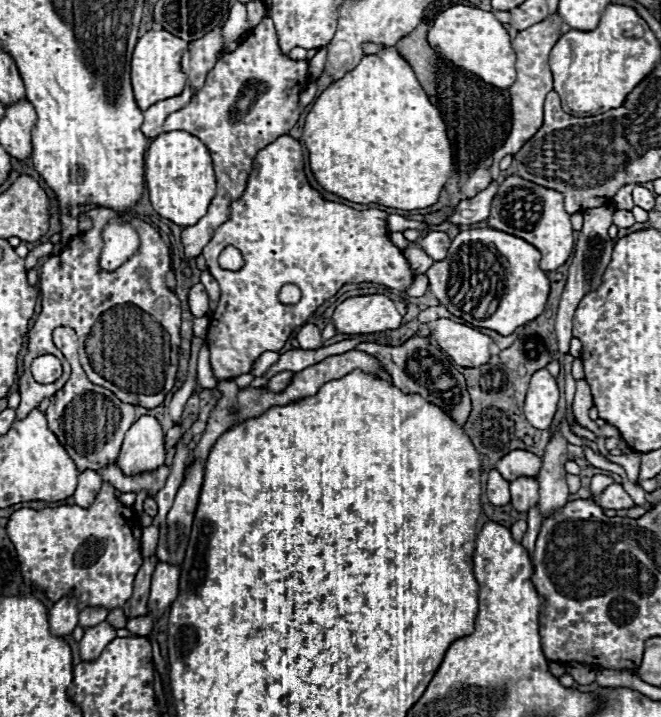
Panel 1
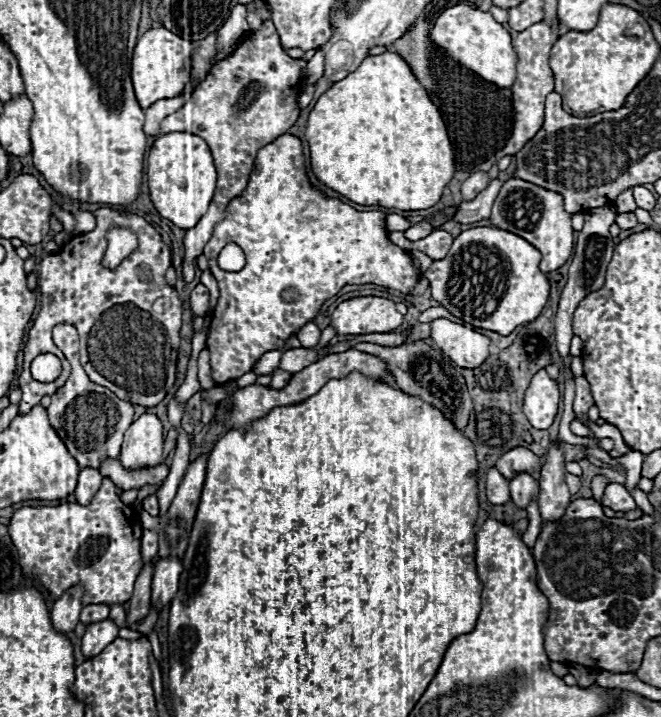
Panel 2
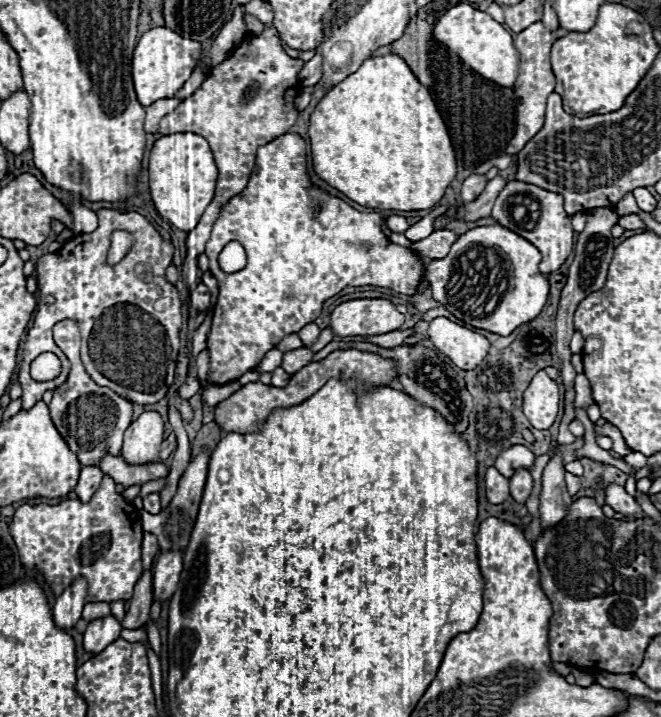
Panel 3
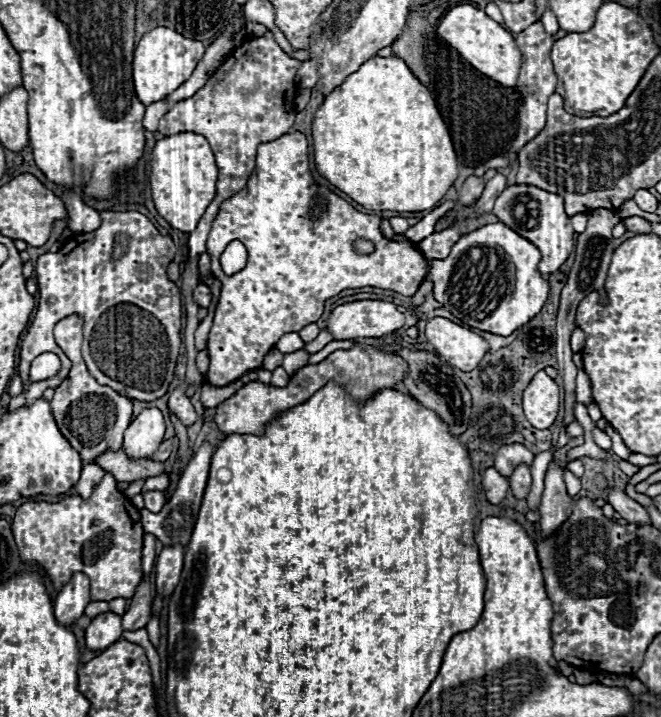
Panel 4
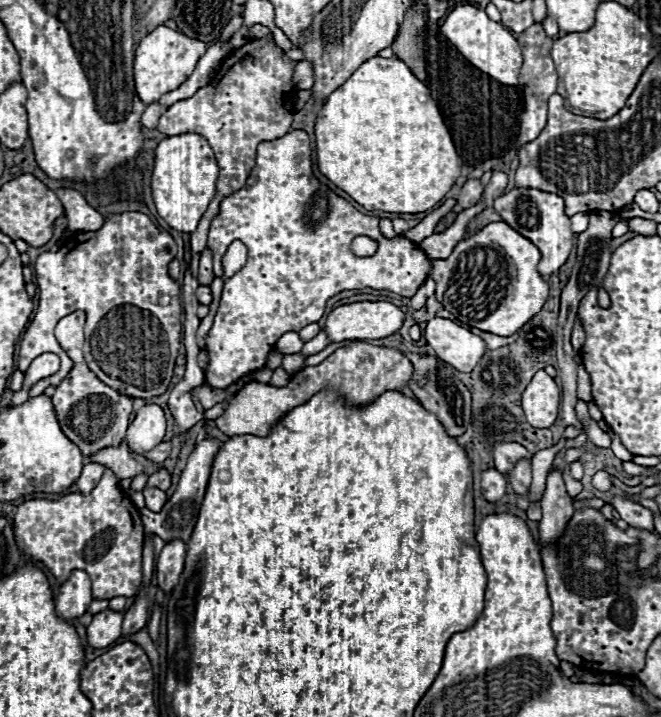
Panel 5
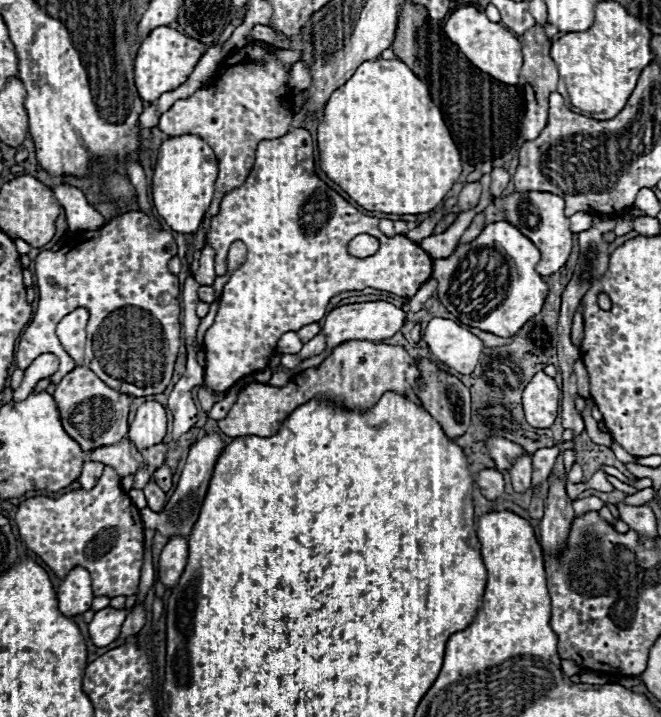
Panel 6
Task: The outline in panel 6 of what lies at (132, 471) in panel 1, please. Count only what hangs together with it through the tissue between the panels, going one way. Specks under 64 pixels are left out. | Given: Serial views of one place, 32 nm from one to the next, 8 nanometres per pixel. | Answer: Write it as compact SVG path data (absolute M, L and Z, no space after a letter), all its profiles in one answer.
M144 402L128 428L128 440L136 450L146 450L156 446L166 436L166 412L158 402Z

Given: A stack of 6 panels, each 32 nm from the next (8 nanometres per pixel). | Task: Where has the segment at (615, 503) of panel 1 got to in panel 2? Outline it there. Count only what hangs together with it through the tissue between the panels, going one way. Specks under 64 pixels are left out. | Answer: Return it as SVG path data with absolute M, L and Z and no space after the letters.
M608 484L600 504L606 506L606 508L612 508L612 510L622 510L622 512L628 512L628 510L638 508L634 504L632 496L626 492L626 488L622 484Z

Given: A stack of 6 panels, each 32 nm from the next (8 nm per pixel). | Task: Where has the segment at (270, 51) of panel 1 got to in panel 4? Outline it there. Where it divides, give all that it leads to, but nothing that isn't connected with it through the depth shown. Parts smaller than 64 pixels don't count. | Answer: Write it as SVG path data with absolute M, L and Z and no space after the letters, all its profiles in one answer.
M266 30L264 36L250 38L242 46L238 46L232 56L228 56L210 76L210 80L192 96L186 100L180 100L168 114L162 116L158 132L164 136L180 134L180 132L194 132L202 134L216 156L216 166L220 170L220 178L216 184L216 196L206 208L204 216L200 218L198 226L194 232L188 236L188 260L182 272L182 290L184 290L184 304L186 304L186 348L188 348L188 372L186 380L170 394L168 406L172 412L178 414L180 422L184 426L190 426L196 420L196 412L190 404L190 398L184 396L184 388L190 382L200 382L202 376L196 368L196 348L194 348L194 330L198 328L198 318L196 318L196 304L192 300L194 286L199 284L198 267L195 261L197 256L206 252L206 240L212 228L212 222L220 210L220 204L228 200L230 196L238 194L246 182L248 176L254 170L254 158L256 158L256 148L264 142L272 142L284 134L288 134L288 128L292 128L296 110L294 110L294 98L298 92L298 86L294 82L296 70L300 68L300 60L290 58L274 40L274 32Z

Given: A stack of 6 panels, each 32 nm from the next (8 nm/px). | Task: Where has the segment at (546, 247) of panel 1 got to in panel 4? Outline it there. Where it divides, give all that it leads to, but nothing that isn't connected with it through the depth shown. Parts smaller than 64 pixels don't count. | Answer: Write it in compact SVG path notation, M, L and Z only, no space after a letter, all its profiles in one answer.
M512 184L496 198L492 214L498 216L502 224L530 240L542 252L542 260L538 264L538 270L542 274L556 272L574 250L574 230L570 218L564 212L564 200L552 192L544 192L536 186Z

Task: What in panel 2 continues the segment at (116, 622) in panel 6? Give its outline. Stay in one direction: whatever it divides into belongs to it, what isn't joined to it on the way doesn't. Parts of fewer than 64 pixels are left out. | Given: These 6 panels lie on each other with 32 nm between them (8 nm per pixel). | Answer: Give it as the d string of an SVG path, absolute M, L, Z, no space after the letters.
M102 620L96 624L90 624L82 636L82 654L90 660L98 656L112 640L118 638L118 626L112 620Z

